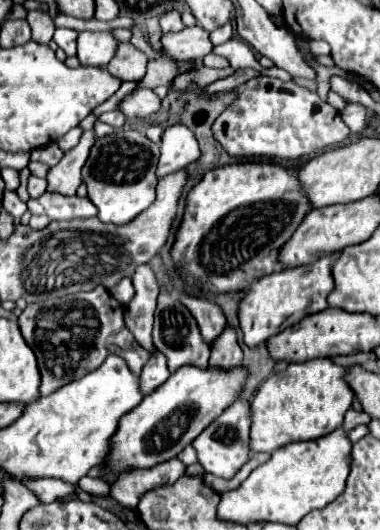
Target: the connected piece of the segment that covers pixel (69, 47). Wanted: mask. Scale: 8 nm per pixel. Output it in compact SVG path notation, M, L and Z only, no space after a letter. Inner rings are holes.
M56 28L54 42L66 52L66 56L76 56L78 32L66 28Z

